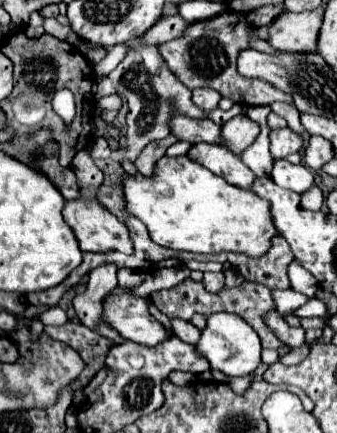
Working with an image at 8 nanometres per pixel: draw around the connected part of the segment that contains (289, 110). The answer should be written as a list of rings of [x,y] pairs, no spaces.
[[[276,101],[270,105],[274,113],[278,113],[280,117],[284,117],[288,121],[288,127],[292,127],[296,133],[302,135],[305,132],[302,123],[300,123],[300,111],[292,105],[292,103],[282,103],[282,101]]]

